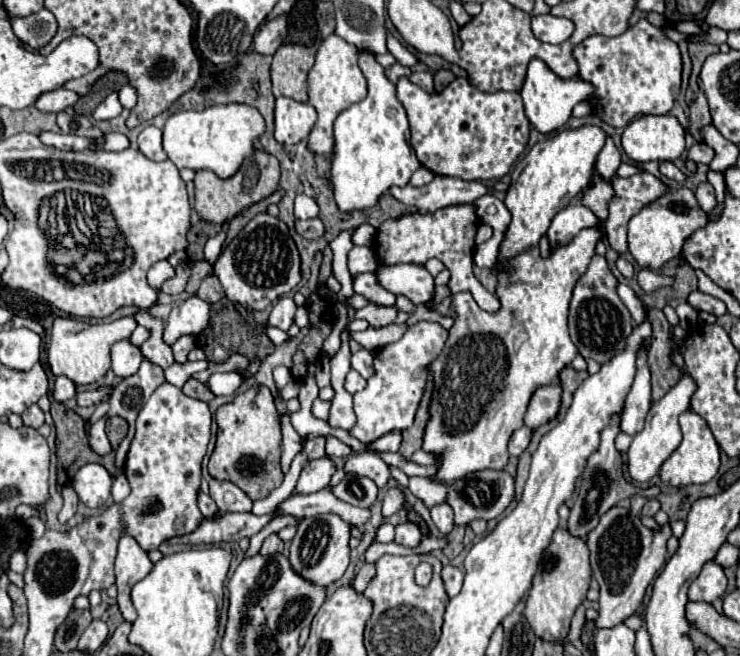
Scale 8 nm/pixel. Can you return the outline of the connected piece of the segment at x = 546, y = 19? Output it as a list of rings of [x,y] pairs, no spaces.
[[[553,14],[533,16],[533,34],[541,42],[561,44],[573,34],[573,30],[575,30],[575,24],[567,18],[557,18]]]

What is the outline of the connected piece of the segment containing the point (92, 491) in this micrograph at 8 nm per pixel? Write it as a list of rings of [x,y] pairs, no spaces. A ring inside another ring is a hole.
[[[85,464],[73,476],[73,490],[87,508],[101,508],[111,494],[111,474],[101,464]]]

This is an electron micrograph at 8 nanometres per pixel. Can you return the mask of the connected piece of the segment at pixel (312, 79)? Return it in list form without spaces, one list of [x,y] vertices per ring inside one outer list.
[[[331,34],[323,40],[323,44],[317,50],[315,64],[309,72],[307,84],[309,84],[309,104],[317,110],[317,122],[309,134],[309,148],[311,152],[331,156],[333,146],[333,122],[347,106],[361,102],[367,96],[367,82],[357,66],[359,50],[351,44],[347,44],[337,34]]]

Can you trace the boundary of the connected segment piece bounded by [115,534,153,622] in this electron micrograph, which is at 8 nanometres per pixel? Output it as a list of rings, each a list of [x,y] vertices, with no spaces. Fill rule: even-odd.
[[[129,534],[121,536],[119,540],[119,552],[115,560],[115,576],[117,576],[117,604],[127,622],[135,622],[137,612],[131,604],[129,592],[135,582],[143,580],[151,572],[153,564],[147,558],[147,552],[137,544],[137,540]]]

